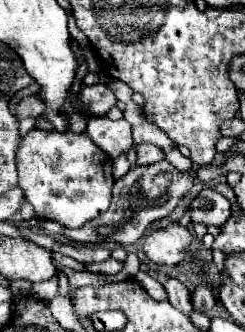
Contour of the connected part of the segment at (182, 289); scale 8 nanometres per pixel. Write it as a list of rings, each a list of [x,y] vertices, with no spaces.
[[[168,278],[168,282],[164,284],[164,288],[168,290],[168,300],[174,308],[178,308],[180,312],[184,314],[190,314],[192,312],[192,306],[190,306],[190,294],[188,294],[188,288],[178,280],[178,278]]]

